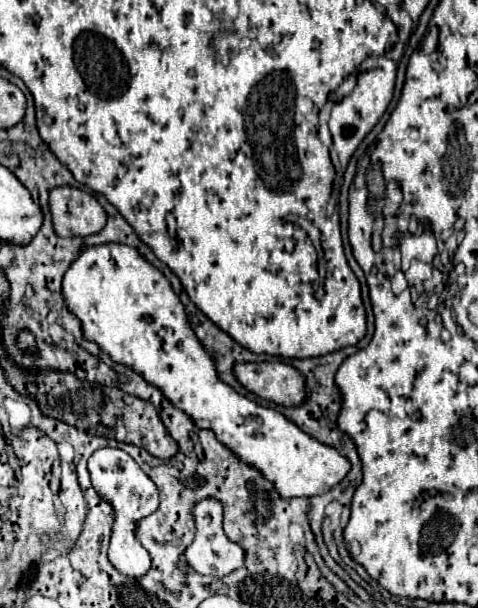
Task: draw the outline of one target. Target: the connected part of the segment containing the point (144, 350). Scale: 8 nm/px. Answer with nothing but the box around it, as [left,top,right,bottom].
[63,243,349,499]

